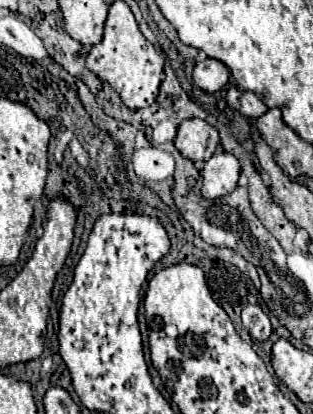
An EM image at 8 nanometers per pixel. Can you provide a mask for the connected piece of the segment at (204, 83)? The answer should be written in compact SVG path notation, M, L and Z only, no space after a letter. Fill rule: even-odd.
M215 58L201 60L193 70L193 82L205 92L217 92L229 82L229 68Z

